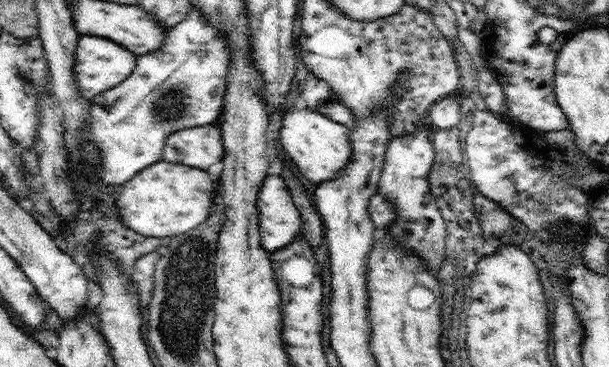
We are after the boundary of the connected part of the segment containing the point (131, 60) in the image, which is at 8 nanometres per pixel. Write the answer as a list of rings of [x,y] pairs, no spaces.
[[[80,35],[75,50],[75,83],[79,93],[91,100],[95,95],[121,84],[135,70],[136,57],[107,37]]]

